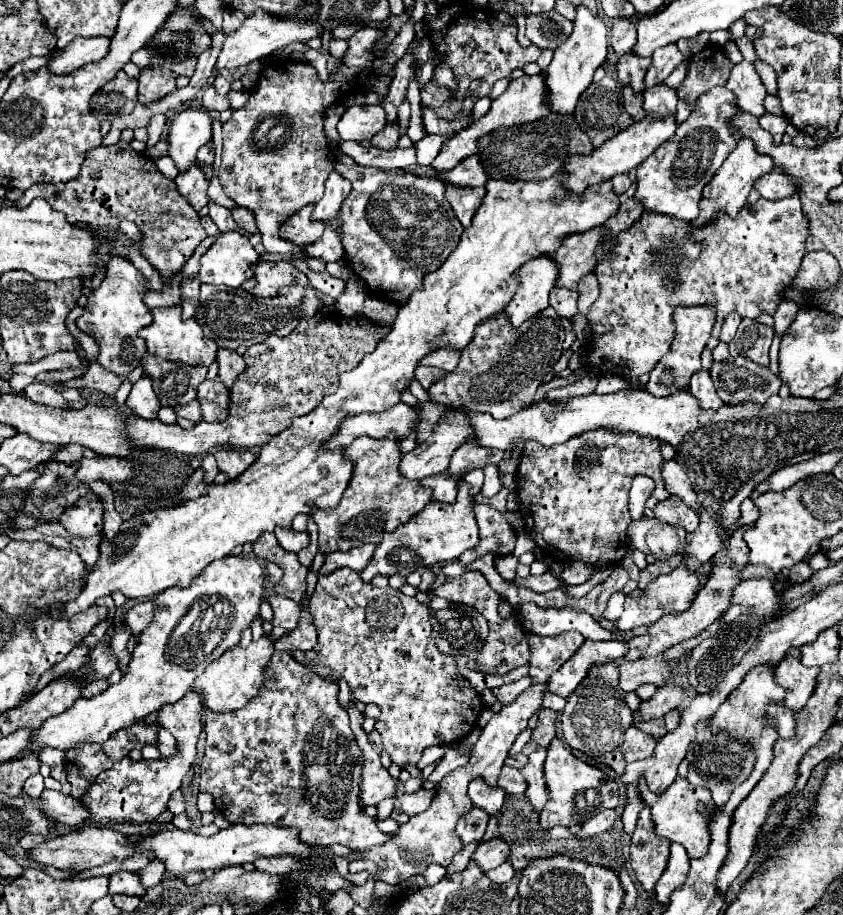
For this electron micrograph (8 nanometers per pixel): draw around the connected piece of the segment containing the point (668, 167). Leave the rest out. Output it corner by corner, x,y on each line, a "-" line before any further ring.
720,86
702,94
690,118
676,128
672,140
660,144
660,148
636,168
636,200
646,212
672,216
684,222
696,218
702,188
738,144
736,128
728,124
728,118
738,112
734,102
734,94

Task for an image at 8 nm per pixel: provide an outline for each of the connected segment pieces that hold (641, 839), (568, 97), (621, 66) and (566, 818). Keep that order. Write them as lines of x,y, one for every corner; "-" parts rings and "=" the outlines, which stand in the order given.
648,808
638,814
636,830
630,844
630,866
636,874
636,880
644,886
648,894
654,894
654,884
662,876
670,856
670,842
654,834
652,816
=
578,6
574,32
570,38
554,50
554,58
544,72
544,84
546,84
546,106
554,114
574,114
574,106
580,98
580,94
592,84
594,72
602,66
608,54
608,30
600,16
594,16
588,8
=
624,54
618,60
616,72
618,72
618,82
624,86
630,86
634,92
644,92
644,76
650,66
650,58
638,58
634,54
=
554,738
548,746
548,756
544,762
544,782
548,784
548,802
540,812
540,826
576,826
604,812
606,808
616,808
620,804
620,786
610,780
602,770
588,766
580,758
576,758
558,738

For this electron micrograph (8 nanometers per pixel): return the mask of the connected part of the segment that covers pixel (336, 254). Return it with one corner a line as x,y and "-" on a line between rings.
326,226
324,234
310,246
304,248
308,252
308,256
314,256
314,258
322,258
324,262
338,262
344,258
344,248
342,248
342,242
338,238
338,234

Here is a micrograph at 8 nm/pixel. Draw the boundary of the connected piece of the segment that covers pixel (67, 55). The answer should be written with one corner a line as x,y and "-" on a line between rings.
96,36
96,38
76,38
66,50
56,50
48,62
48,68
54,74
68,74
78,70
90,62
98,62
108,54
110,38

